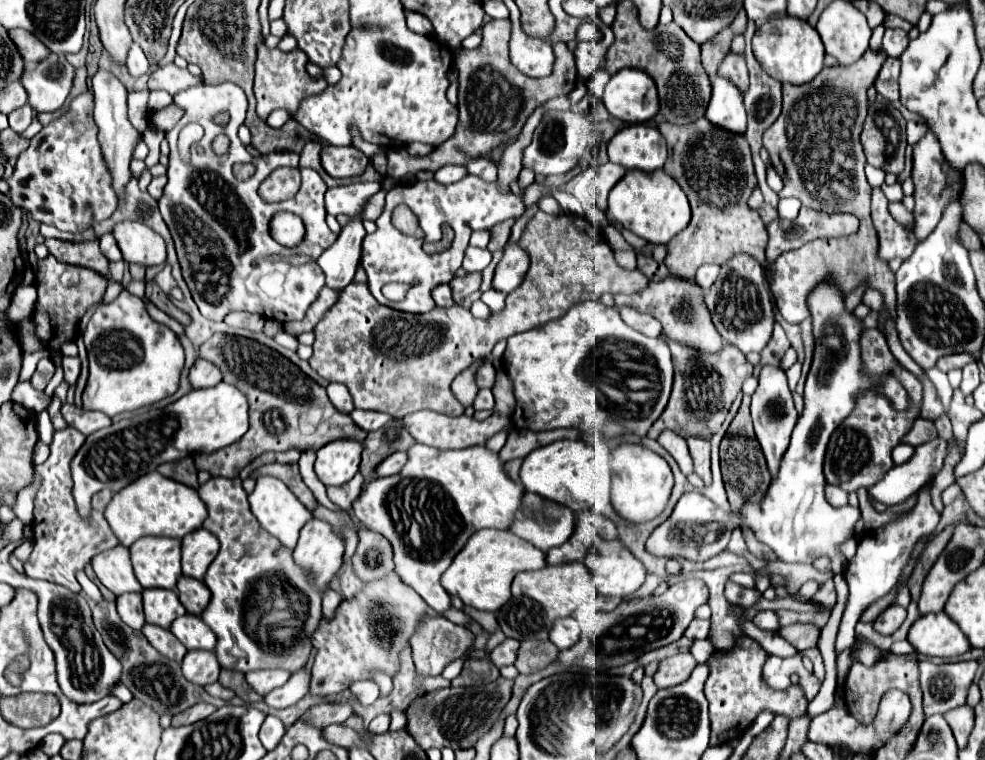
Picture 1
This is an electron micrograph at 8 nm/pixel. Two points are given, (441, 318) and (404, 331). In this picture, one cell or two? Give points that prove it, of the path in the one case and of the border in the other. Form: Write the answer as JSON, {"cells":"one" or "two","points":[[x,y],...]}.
{"cells":"one","points":[[423,324]]}

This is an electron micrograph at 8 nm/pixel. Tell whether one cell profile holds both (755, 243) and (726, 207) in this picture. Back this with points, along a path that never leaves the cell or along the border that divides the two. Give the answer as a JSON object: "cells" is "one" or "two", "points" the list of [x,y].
{"cells":"one","points":[[740,213]]}

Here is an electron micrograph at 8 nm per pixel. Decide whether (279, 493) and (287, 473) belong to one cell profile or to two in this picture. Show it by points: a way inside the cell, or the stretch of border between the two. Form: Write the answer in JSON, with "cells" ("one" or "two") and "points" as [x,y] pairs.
{"cells":"two","points":[[256,478],[259,476],[270,476],[280,479],[312,512]]}

